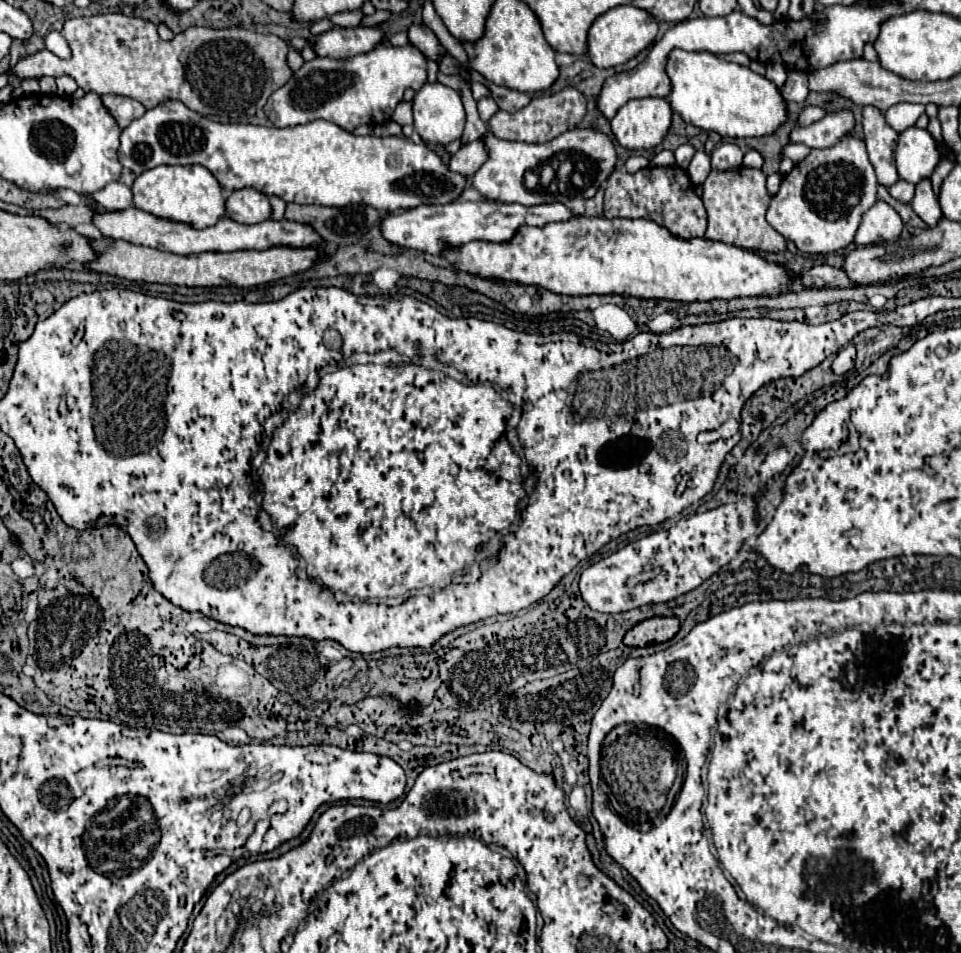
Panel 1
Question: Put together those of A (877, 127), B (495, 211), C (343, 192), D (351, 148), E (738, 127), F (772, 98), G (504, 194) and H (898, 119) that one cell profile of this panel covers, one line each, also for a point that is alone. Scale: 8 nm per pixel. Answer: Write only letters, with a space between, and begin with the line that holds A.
A
B
C D
E F
G
H

